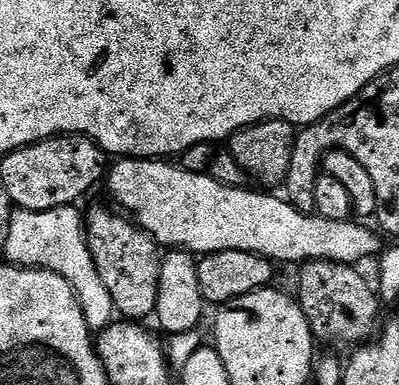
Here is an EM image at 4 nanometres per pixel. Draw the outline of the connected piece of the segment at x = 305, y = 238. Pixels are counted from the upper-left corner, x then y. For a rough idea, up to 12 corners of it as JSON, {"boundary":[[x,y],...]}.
{"boundary":[[119,158],[110,195],[195,256],[362,265],[383,236],[162,159]]}

